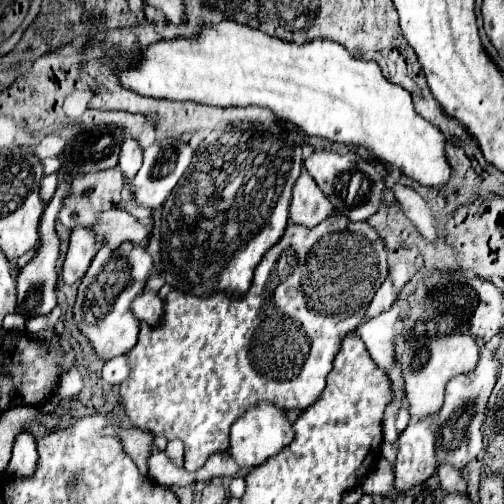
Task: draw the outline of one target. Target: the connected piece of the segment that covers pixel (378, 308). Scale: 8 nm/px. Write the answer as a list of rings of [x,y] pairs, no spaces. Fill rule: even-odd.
[[[386,278],[386,280],[384,280],[384,284],[382,284],[382,286],[378,288],[378,292],[374,294],[374,300],[372,300],[372,302],[370,302],[370,306],[368,306],[366,316],[368,316],[368,318],[378,316],[380,312],[388,310],[388,308],[394,304],[394,300],[396,300],[394,284],[392,284],[392,280],[390,280],[390,278]]]

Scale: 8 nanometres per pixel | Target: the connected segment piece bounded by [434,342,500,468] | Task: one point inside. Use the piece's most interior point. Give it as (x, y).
(458, 438)

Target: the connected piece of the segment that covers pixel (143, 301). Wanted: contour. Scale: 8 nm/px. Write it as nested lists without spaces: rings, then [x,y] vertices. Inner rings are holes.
[[[144,292],[140,298],[136,298],[136,302],[132,304],[132,312],[140,322],[146,322],[148,326],[158,326],[164,308],[162,308],[162,300],[158,298],[156,292]]]

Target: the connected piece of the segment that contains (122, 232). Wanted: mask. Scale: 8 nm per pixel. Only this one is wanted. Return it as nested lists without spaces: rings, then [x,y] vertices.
[[[122,208],[100,214],[100,222],[92,226],[92,230],[94,234],[100,234],[112,248],[118,248],[122,242],[146,244],[150,236],[150,226],[140,224],[132,214]]]

